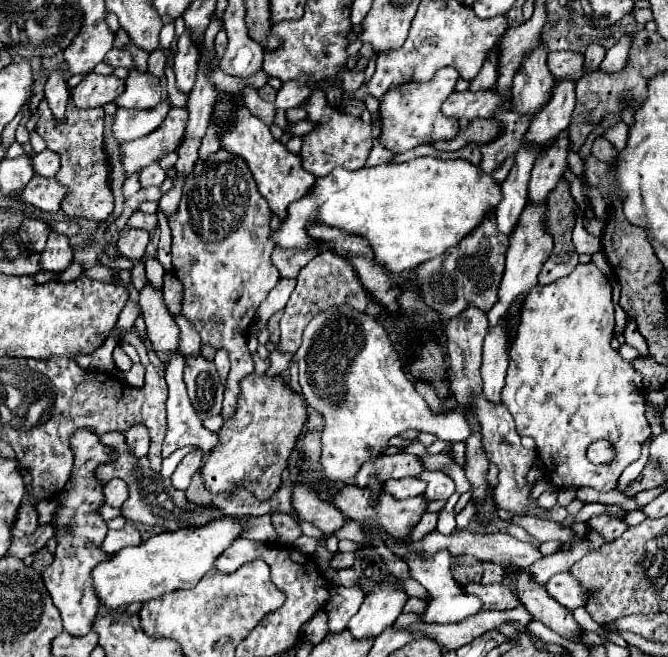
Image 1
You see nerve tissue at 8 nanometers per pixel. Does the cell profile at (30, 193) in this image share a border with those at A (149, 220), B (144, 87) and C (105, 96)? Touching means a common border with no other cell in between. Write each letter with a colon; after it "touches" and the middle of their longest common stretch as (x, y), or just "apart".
A: apart
B: apart
C: apart

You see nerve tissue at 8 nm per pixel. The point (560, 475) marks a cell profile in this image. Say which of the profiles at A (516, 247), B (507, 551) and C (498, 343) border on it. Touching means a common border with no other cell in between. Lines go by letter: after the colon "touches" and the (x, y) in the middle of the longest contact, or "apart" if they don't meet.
A: touches (528, 293)
B: apart
C: touches (505, 373)

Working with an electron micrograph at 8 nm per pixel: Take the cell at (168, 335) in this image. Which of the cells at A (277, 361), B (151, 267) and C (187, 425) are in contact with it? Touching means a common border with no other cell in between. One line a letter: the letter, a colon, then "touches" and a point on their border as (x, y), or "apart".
A: apart
B: touches (154, 284)
C: touches (168, 355)

